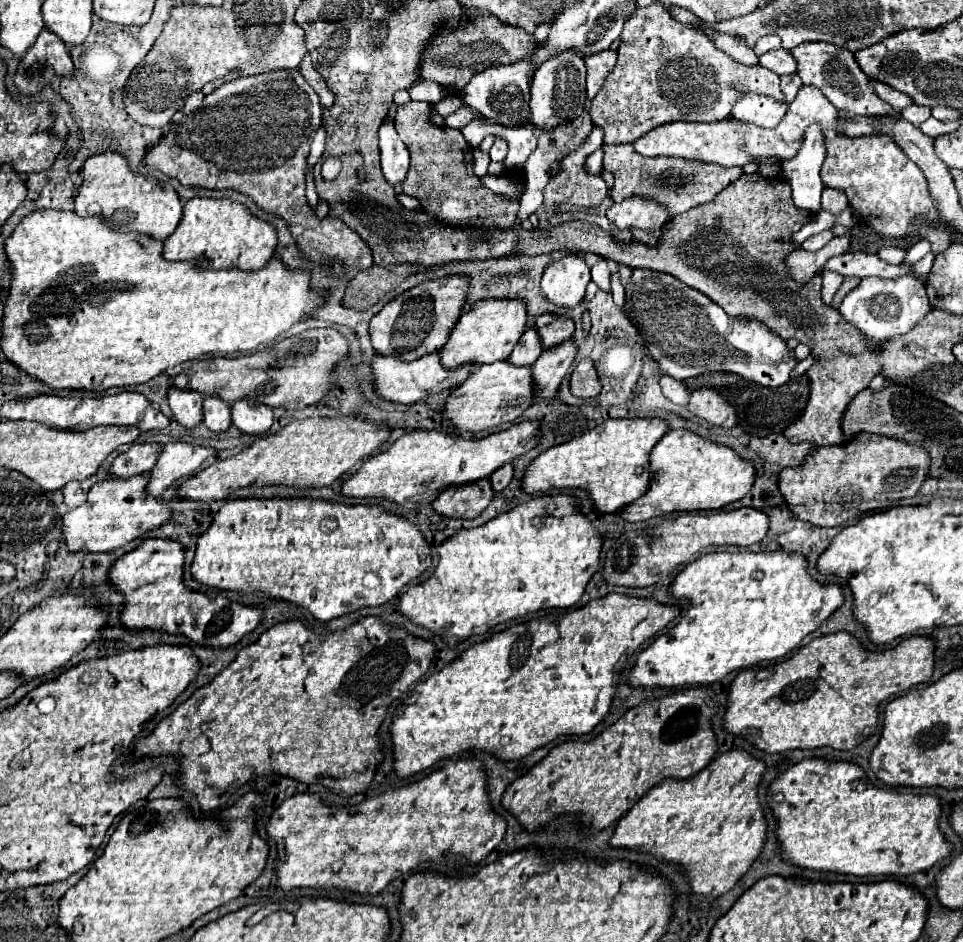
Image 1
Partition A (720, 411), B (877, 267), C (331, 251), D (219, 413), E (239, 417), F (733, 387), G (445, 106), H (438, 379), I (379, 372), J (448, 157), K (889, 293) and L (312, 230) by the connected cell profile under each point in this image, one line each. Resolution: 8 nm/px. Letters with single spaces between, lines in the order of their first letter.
A
B
C L
D
E
F
G
H I
J
K

